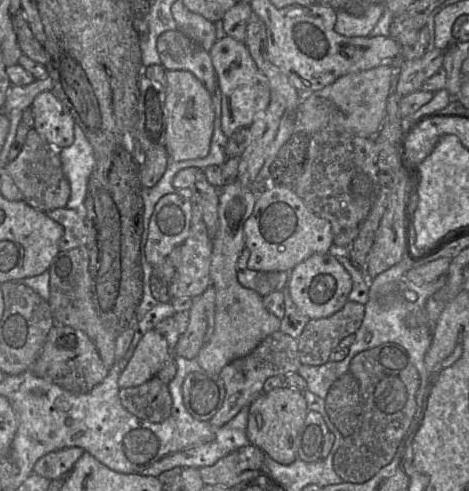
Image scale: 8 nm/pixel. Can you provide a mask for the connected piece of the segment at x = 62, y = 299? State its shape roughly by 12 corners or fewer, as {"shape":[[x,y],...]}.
{"shape":[[87,246],[59,250],[48,269],[57,324],[85,332],[107,367],[115,340],[92,301]]}

